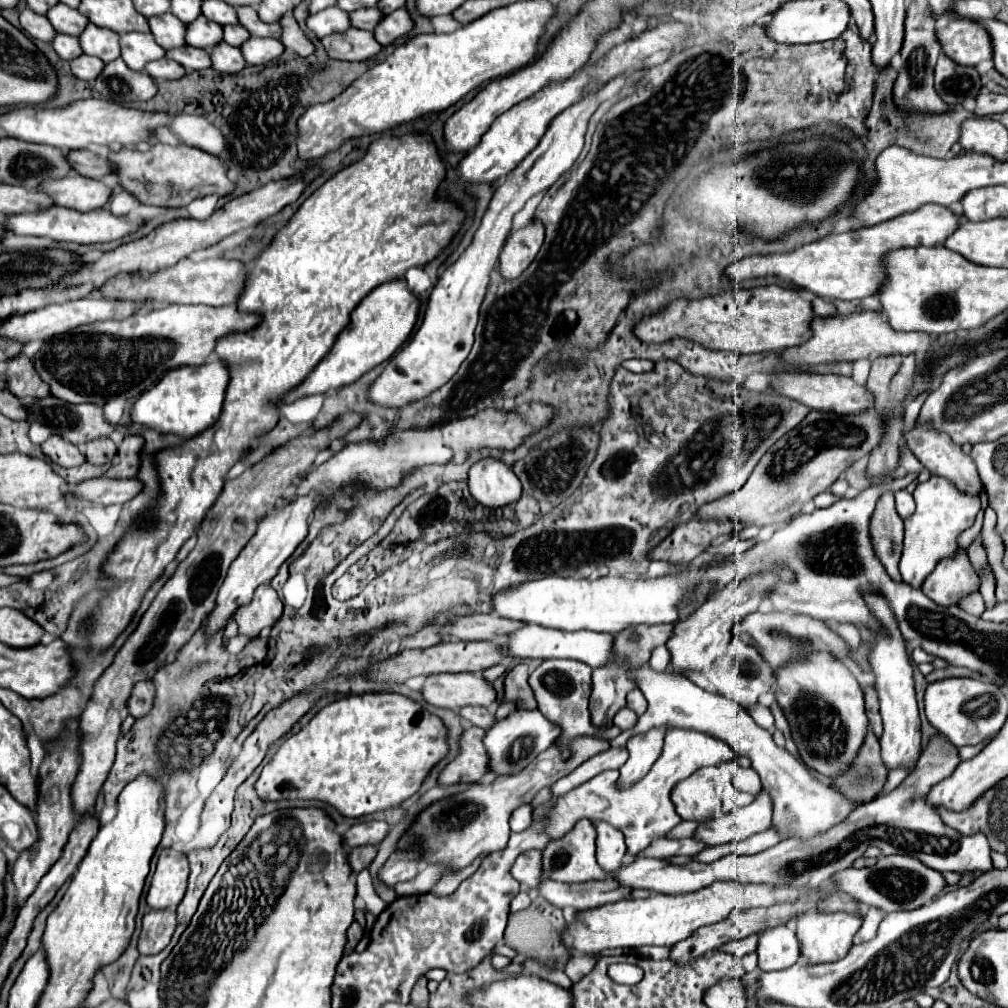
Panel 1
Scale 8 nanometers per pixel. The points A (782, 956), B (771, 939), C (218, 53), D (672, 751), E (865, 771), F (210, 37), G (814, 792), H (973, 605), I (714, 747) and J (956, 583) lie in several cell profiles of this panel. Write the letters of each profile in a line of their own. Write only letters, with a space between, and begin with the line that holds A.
A B
C
D I
E
F
G
H
J

